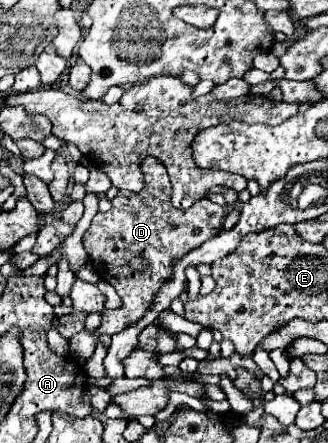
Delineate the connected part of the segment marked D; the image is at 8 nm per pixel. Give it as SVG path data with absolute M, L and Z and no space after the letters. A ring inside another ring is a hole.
M145 158L141 162L141 172L145 178L143 190L121 190L113 198L113 208L109 212L97 212L89 230L83 236L83 246L91 258L93 268L97 270L101 280L109 282L119 292L123 304L115 310L105 310L101 326L95 332L83 328L83 332L75 334L69 340L71 352L81 360L91 358L101 334L113 336L143 318L145 312L153 306L157 292L171 278L175 260L183 258L195 246L201 246L207 238L215 236L221 230L225 208L211 202L209 198L197 200L187 210L171 206L171 184L167 180L165 166L157 158ZM131 254L143 254L149 262L147 270L131 270L127 266L127 258Z

